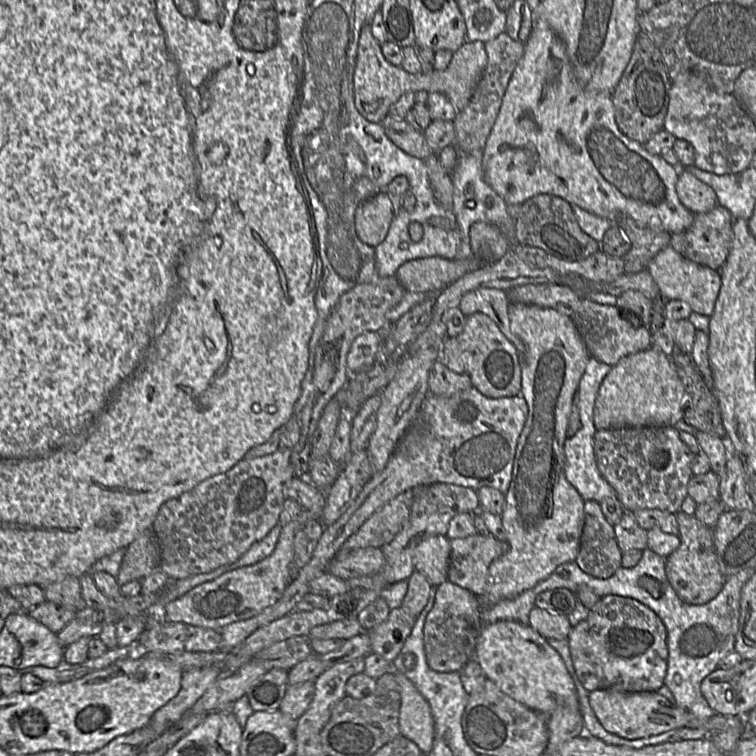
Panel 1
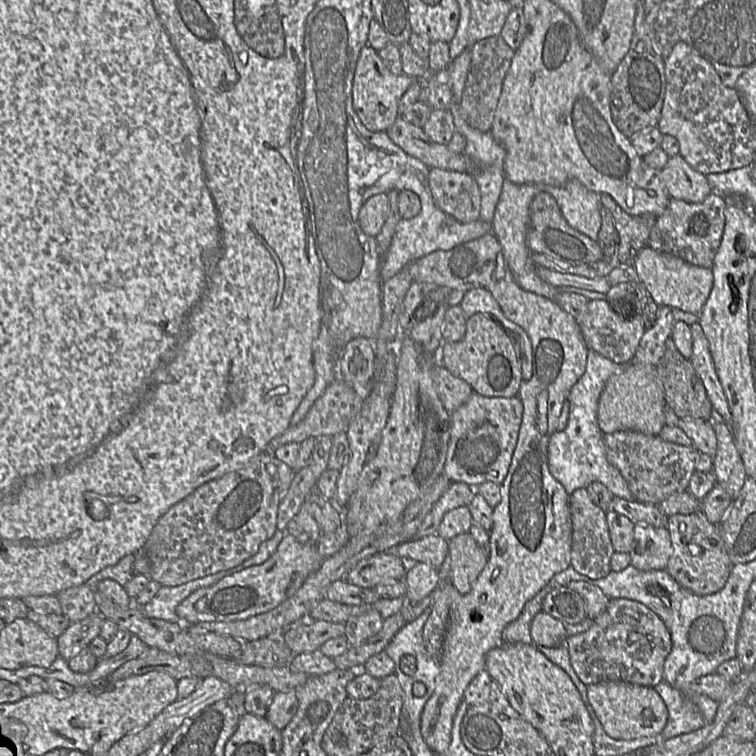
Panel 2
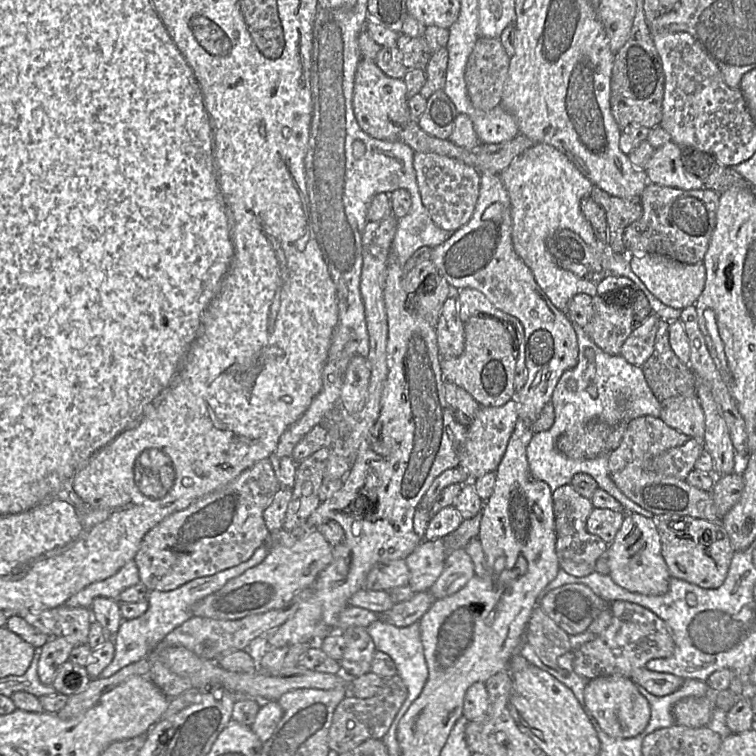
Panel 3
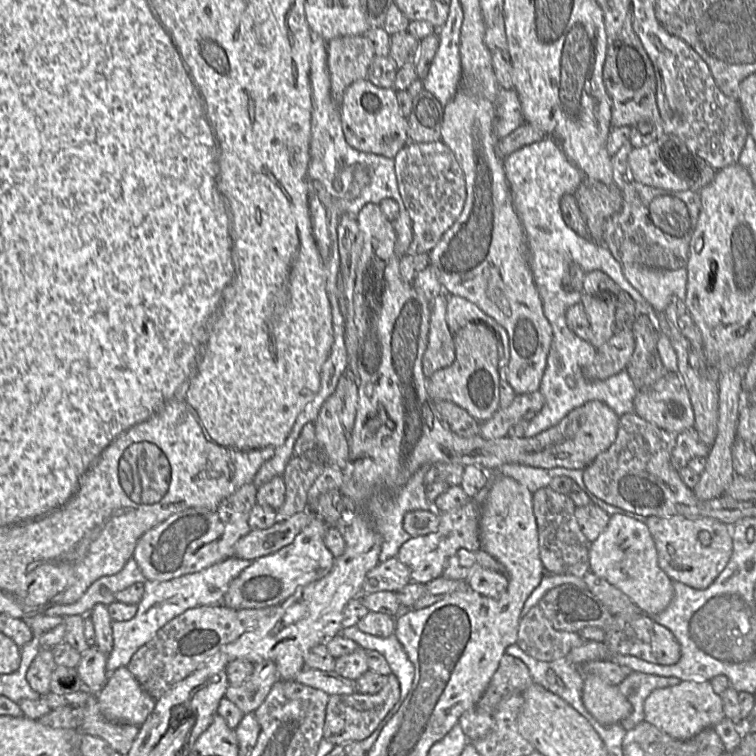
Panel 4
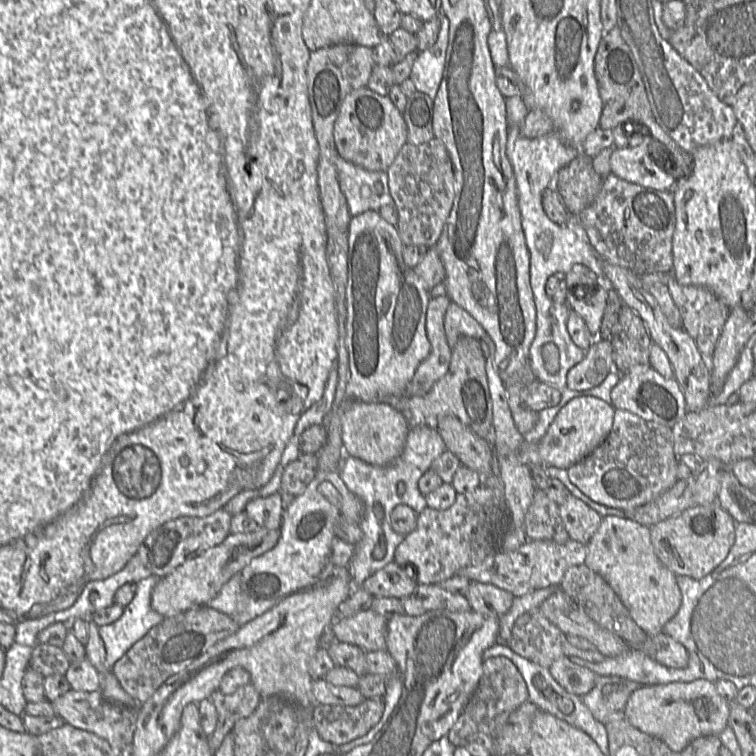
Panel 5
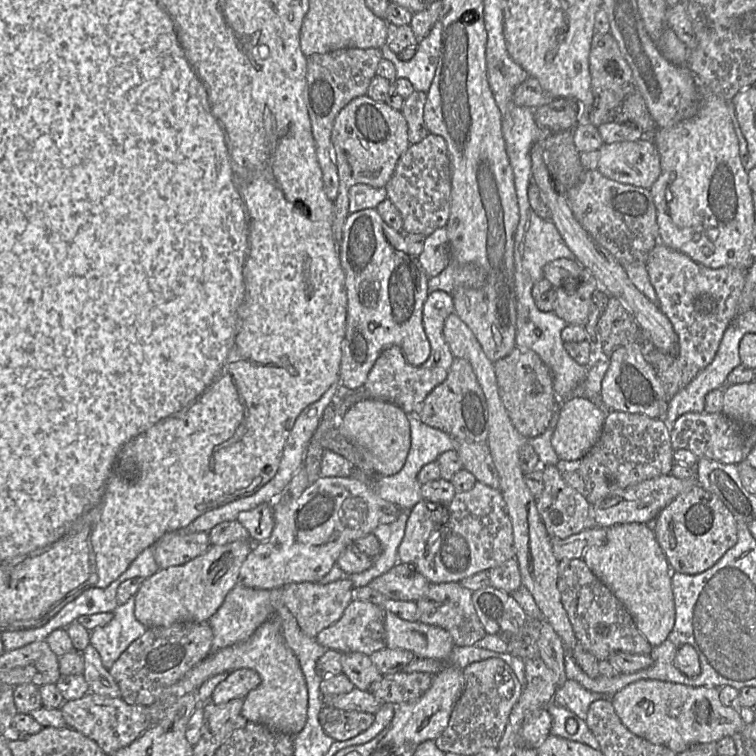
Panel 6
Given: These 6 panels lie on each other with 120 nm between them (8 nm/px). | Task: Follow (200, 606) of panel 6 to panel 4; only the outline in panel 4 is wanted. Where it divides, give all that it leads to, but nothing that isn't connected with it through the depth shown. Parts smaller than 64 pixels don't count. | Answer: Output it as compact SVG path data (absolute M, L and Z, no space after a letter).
M306 509L285 519L279 519L272 527L251 530L240 538L233 548L232 558L254 561L275 553L293 542L295 537L316 517Z

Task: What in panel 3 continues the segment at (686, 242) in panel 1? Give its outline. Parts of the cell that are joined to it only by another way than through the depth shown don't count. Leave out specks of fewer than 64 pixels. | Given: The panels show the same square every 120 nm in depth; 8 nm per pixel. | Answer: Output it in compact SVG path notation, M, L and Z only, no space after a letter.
M649 184L639 197L641 217L624 230L626 252L663 255L684 264L702 263L716 224L719 195L705 188L681 190Z

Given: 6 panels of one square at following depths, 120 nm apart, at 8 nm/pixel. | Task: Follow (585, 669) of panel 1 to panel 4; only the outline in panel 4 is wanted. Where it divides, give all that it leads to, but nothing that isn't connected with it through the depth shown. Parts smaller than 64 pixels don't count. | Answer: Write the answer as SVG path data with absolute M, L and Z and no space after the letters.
M640 614L637 616L613 616L612 626L605 632L605 639L603 642L612 653L635 656L647 662L660 665L673 665L677 663L681 657L681 647L674 634L647 614Z

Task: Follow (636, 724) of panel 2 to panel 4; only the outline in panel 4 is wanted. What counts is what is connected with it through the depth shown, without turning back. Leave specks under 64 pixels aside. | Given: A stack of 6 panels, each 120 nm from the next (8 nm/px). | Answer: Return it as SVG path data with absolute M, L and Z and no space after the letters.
M595 674L584 675L582 702L587 711L602 725L617 724L632 712L632 705L617 685L612 685Z

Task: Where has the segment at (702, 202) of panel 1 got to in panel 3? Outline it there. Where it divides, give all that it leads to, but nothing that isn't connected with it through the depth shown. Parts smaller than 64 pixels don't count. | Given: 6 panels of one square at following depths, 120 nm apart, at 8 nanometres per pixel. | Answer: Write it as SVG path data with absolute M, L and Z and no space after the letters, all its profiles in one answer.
M672 141L655 149L643 170L650 184L681 190L703 188L702 180L685 170L681 160L681 148Z

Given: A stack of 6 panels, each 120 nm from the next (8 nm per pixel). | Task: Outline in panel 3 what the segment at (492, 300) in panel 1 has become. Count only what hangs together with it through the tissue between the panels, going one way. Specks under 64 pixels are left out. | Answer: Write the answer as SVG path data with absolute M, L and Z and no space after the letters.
M465 288L453 290L451 297L456 299L458 315L463 323L472 316L489 316L501 323L503 323L503 320L509 321L517 333L518 342L514 341L514 345L519 346L521 344L523 328L520 322L515 317L495 308L481 292L475 289Z

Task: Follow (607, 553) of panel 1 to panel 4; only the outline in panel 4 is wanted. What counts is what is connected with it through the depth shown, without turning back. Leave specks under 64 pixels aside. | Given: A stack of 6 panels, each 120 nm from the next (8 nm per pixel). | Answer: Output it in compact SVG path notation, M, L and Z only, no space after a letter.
M549 486L533 492L533 511L537 522L539 555L546 573L568 574L569 568L588 563L591 542L581 532L574 515L576 505L566 494Z

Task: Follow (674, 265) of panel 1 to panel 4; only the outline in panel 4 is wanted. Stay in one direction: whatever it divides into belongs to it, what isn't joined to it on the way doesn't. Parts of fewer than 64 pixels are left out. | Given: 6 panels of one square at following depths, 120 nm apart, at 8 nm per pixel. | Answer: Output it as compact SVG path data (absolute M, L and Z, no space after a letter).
M626 265L623 266L623 274L656 312L664 312L674 297L684 298L686 293L685 267L667 270Z

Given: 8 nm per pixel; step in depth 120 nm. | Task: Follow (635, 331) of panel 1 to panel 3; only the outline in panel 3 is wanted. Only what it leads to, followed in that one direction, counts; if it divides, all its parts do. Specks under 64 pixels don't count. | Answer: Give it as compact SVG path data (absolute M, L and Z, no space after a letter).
M605 293L605 297L592 297L593 316L590 322L583 328L587 336L593 343L610 355L618 355L621 347L627 337L634 329L633 311L630 307L625 308L625 303L615 301L615 296L608 296L610 293Z

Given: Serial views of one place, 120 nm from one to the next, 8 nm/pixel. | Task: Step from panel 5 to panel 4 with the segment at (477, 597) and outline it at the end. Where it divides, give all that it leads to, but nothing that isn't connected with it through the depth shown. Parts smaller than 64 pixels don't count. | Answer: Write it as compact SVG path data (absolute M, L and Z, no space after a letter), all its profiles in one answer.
M474 565L466 579L466 585L483 596L499 600L507 590L508 580L500 572Z

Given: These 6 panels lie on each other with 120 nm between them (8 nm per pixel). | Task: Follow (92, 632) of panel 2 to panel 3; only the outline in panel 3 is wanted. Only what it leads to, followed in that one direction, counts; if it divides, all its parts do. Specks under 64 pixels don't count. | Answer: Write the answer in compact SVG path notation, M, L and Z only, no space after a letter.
M57 636L50 638L41 647L37 673L43 684L49 685L53 682L57 670L68 660L74 646L65 637Z

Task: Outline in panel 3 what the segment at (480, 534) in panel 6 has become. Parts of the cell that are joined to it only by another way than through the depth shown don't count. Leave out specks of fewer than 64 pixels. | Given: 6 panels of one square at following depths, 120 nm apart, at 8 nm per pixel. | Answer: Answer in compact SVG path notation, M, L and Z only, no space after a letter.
M443 539L423 540L404 561L413 593L428 591L444 568L447 556Z

